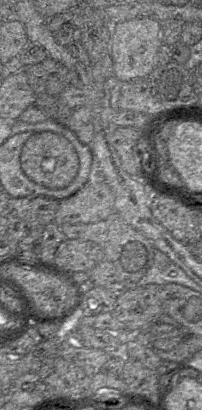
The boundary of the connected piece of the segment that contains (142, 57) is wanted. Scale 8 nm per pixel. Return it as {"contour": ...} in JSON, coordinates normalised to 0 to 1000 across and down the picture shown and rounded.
{"contour":[[[688,39],[554,59],[545,137],[564,185],[599,200],[723,193],[782,161],[782,127],[807,107],[807,59],[752,41]]]}

